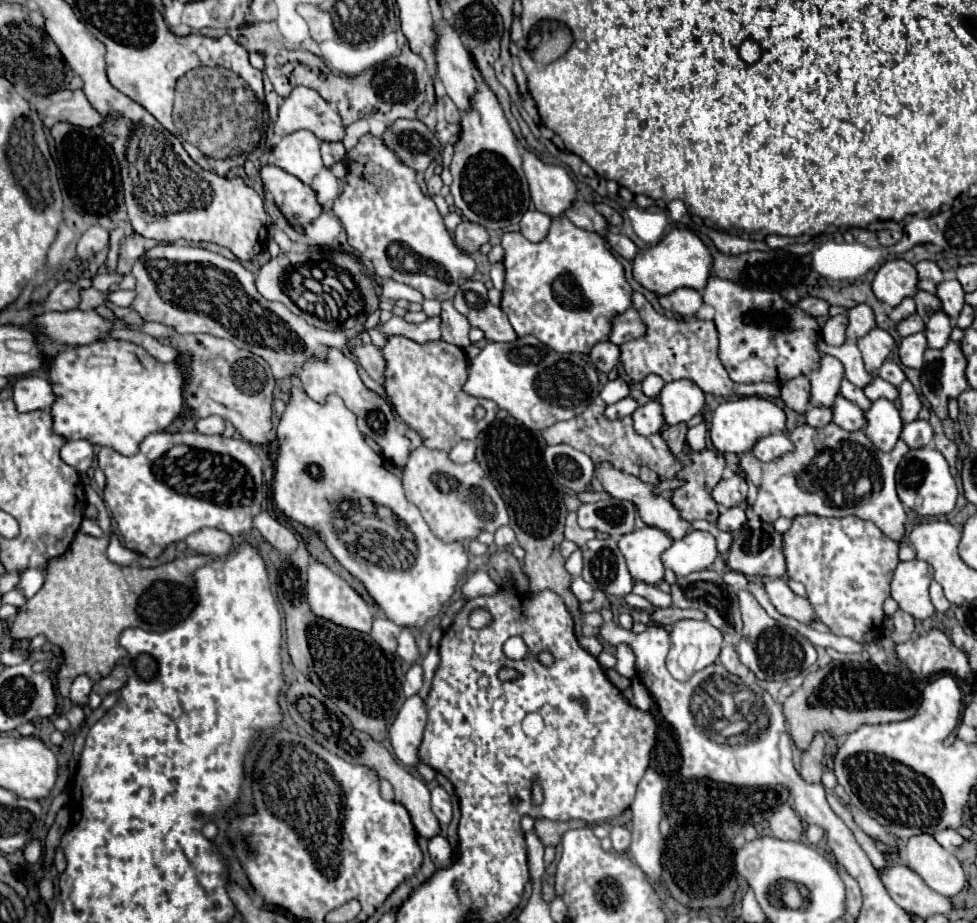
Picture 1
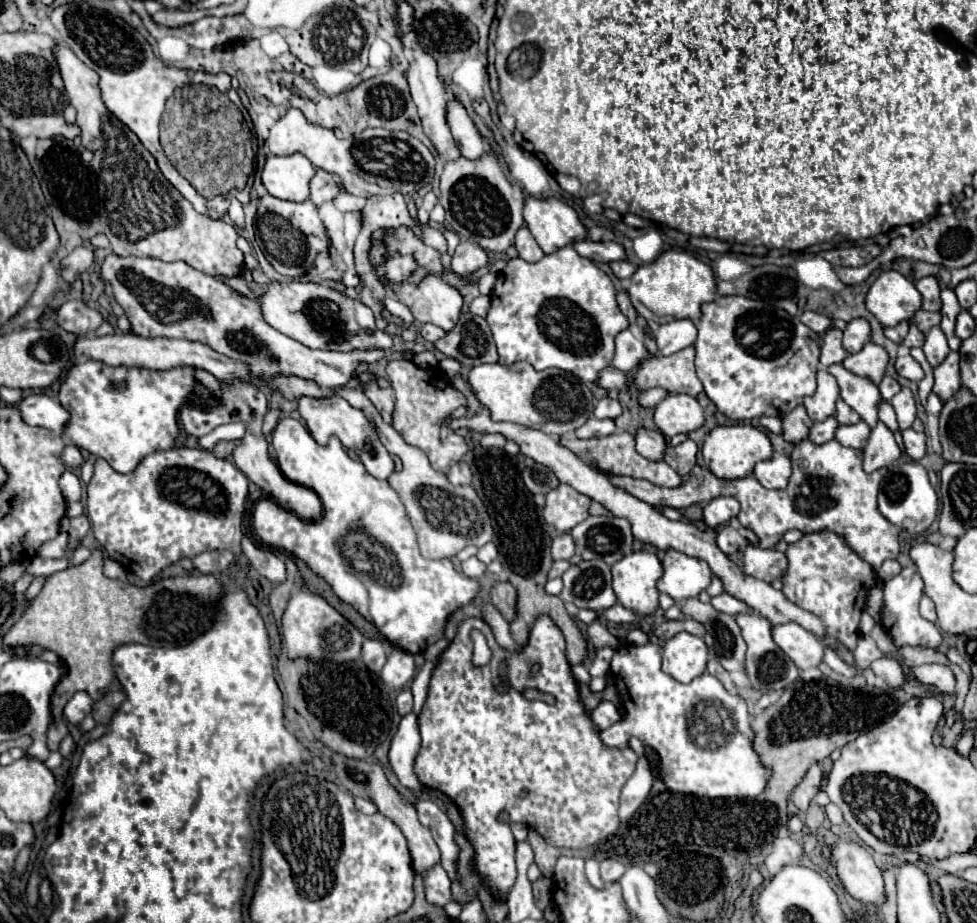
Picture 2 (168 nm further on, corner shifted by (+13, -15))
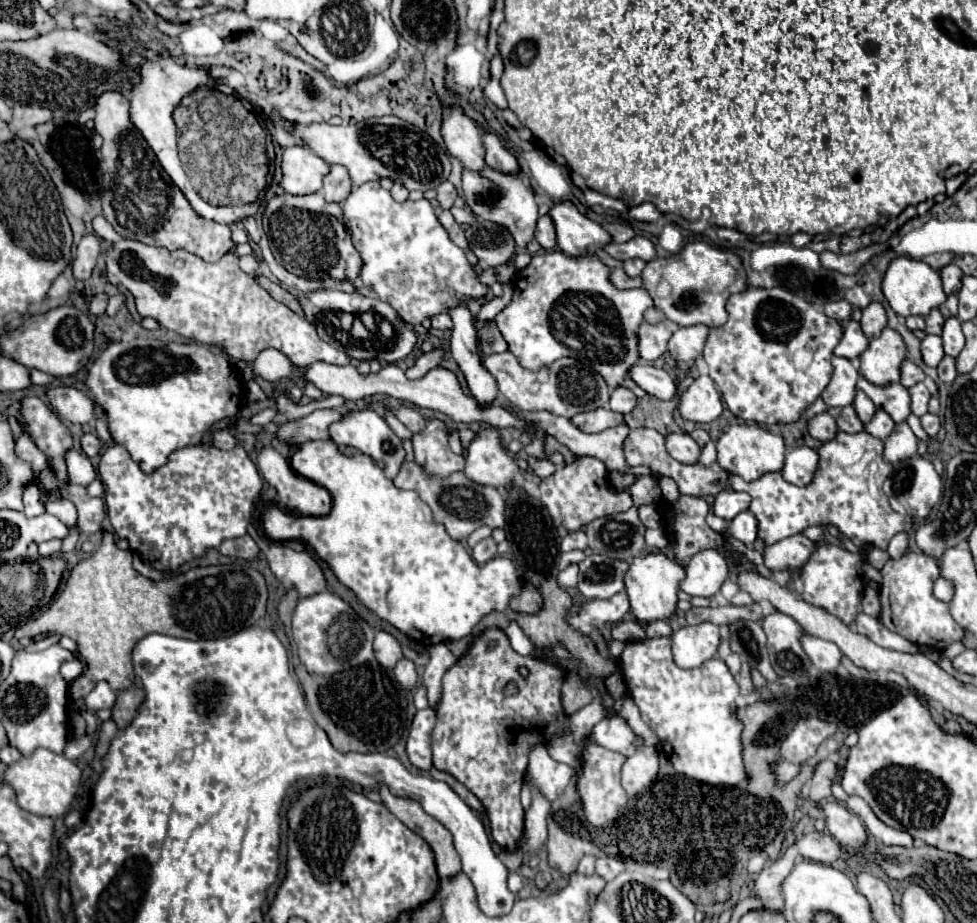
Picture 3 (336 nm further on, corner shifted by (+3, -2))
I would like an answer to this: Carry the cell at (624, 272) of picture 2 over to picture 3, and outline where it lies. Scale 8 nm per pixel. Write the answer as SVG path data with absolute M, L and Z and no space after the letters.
M629 259L629 261L625 261L623 269L629 277L639 277L641 271L645 269L645 261L643 259Z

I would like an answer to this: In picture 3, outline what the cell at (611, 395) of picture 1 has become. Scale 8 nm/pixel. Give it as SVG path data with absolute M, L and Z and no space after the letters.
M619 387L619 389L615 389L611 393L611 409L617 411L617 413L627 415L627 413L631 413L635 409L635 405L637 405L637 397L635 397L635 393L631 389Z

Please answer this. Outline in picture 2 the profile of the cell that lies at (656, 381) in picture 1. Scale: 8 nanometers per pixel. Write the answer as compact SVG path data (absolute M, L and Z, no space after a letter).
M651 388L651 390L643 390L643 392L639 392L639 404L643 406L643 408L653 408L653 406L657 406L663 398L667 396L667 392L663 390L663 388Z

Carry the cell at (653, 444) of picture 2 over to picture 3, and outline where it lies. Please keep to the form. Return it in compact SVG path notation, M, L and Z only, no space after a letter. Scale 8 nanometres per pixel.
M677 433L669 435L667 451L679 463L699 463L699 457L701 457L701 447L697 447L697 443L687 433L685 435L677 435Z

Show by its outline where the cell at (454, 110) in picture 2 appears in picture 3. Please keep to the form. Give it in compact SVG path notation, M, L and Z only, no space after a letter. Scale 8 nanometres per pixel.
M481 131L481 133L483 133L485 149L487 149L487 157L485 157L487 165L493 167L495 171L505 173L505 175L517 175L521 171L521 167L519 167L517 159L501 145L501 141L497 139L497 135L485 133L485 131Z

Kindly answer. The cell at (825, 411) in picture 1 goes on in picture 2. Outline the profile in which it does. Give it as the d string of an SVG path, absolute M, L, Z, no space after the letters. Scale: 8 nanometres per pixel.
M829 416L829 418L823 420L823 422L815 422L815 424L811 426L811 430L809 430L809 440L815 442L815 444L829 442L829 440L833 440L833 434L835 434L835 428L837 428L837 426L839 426L839 422L837 422L833 416Z

